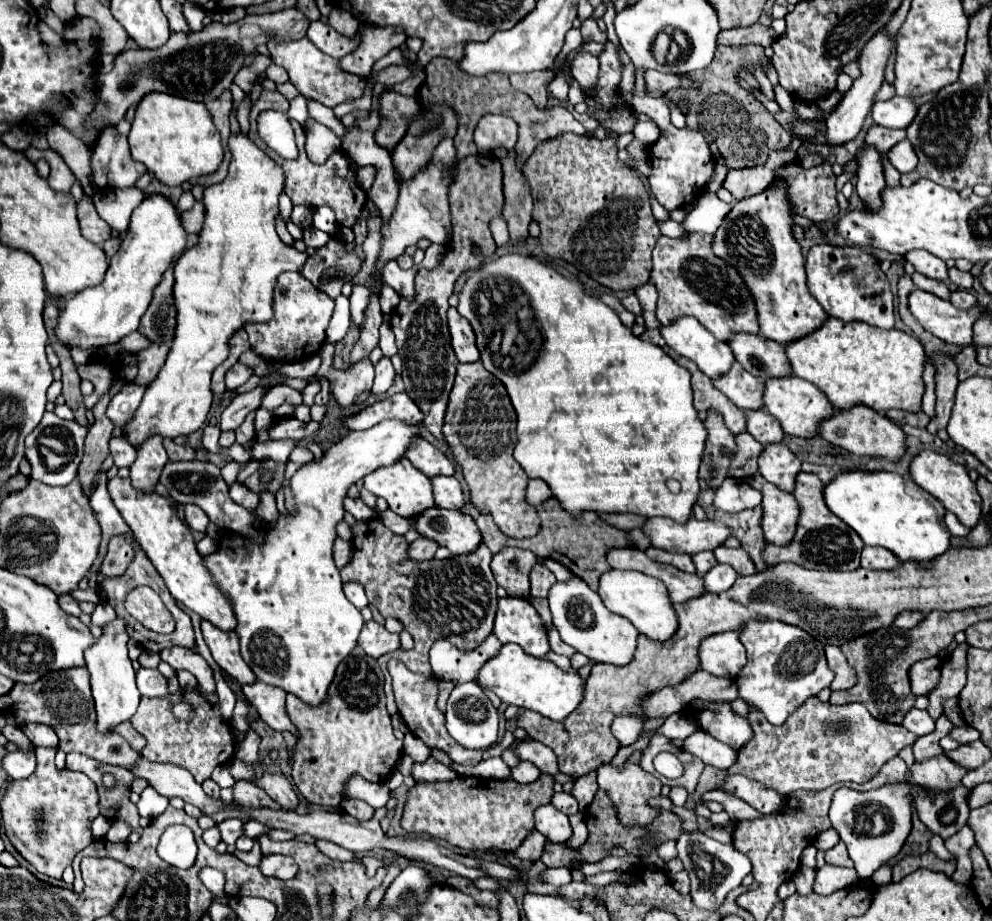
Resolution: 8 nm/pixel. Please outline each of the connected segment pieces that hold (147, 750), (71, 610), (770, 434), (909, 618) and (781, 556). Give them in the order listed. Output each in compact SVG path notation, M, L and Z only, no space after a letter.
M194 688L194 690L180 692L180 696L186 696L186 700L190 700L190 704L194 704L194 708L198 712L198 718L192 720L192 726L170 716L170 708L166 708L166 700L146 698L146 696L142 696L140 706L130 722L146 738L146 746L142 750L142 756L146 760L168 762L168 764L186 768L194 776L194 780L198 784L202 784L206 778L210 778L214 766L226 764L232 756L230 724L218 712L218 706L216 706L218 696L216 694L208 694L200 688Z
M62 594L62 596L58 598L58 604L60 604L60 608L62 608L64 612L68 612L68 614L72 614L72 616L80 616L80 614L82 614L78 602L76 602L72 596L68 596L68 594Z
M742 410L746 416L746 428L748 432L762 444L772 444L780 442L784 432L778 424L778 420L768 414L766 410Z
M900 612L898 616L896 616L896 620L894 620L894 626L898 626L898 628L914 628L914 624L918 624L922 620L922 612Z
M800 472L796 476L792 494L800 506L796 534L786 546L776 546L776 544L766 542L762 550L762 560L768 566L778 564L778 562L794 562L794 564L802 564L804 568L814 568L814 570L856 570L860 566L860 552L864 544L860 536L848 524L842 524L842 520L838 520L838 516L834 516L826 508L822 500L822 480L816 474Z

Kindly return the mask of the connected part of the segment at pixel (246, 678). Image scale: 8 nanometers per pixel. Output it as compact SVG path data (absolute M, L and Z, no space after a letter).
M200 620L200 630L204 636L204 642L208 644L216 664L228 672L232 678L236 678L240 684L252 684L256 680L254 672L250 666L242 660L240 656L240 646L238 646L238 636L236 632L224 632L216 628L208 620Z

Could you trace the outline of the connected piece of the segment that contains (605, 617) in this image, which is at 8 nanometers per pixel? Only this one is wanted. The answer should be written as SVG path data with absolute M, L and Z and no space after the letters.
M572 576L566 582L556 582L548 592L550 612L556 630L560 632L562 640L576 648L580 654L590 656L594 662L608 662L608 664L628 664L636 650L636 638L638 630L630 620L624 620L624 616L612 614L600 600L598 592L588 588L582 578Z

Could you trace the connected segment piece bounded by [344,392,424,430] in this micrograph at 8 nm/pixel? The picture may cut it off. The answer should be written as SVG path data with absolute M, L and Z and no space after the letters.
M400 392L392 394L386 400L374 402L372 406L364 408L354 416L344 418L344 426L348 426L350 430L366 430L382 420L402 420L406 424L418 424L422 422L422 418L424 416L420 408L410 400L410 396L406 392Z

